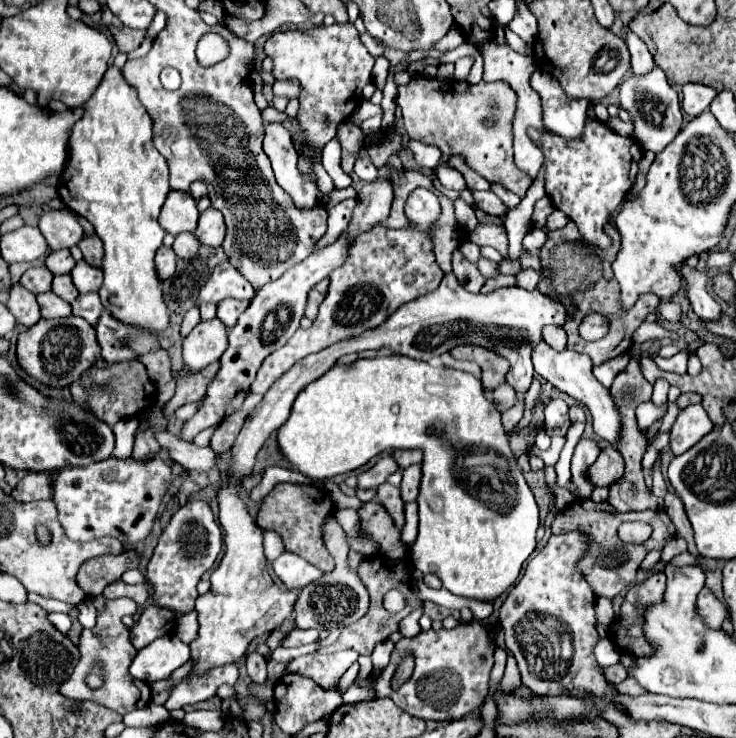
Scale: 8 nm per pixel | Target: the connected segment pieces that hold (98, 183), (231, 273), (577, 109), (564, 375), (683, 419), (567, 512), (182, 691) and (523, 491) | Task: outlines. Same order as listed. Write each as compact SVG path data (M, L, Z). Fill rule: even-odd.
M114 65L104 75L102 83L98 85L92 99L84 105L84 117L76 121L72 129L72 137L68 143L68 161L60 175L58 195L68 209L76 215L86 217L92 225L96 235L104 243L104 283L100 287L102 305L124 325L140 327L158 335L170 325L170 311L162 293L162 283L156 273L154 255L162 245L166 231L158 223L160 209L164 199L170 191L168 185L168 165L166 159L158 153L152 143L152 119L146 113L144 105L136 97L136 91L124 81L120 69Z
M220 263L210 279L206 281L206 285L200 289L200 297L198 303L220 303L224 297L232 297L232 299L250 299L256 293L256 289L250 285L250 281L246 281L242 277L242 273L230 263Z
M534 71L530 75L530 85L540 95L544 127L568 139L580 137L590 101L570 99L564 89L560 89L560 83L544 71Z
M540 341L538 345L534 345L532 349L532 365L534 371L546 379L548 383L552 383L556 389L560 389L562 393L574 397L576 401L580 401L582 405L588 407L592 419L594 419L594 431L598 437L610 441L612 445L616 445L616 437L620 435L620 415L616 413L616 405L612 405L612 397L610 391L604 389L598 379L592 375L592 361L590 357L584 357L576 351L564 349L564 351L554 351L546 341Z
M690 405L682 409L670 433L670 447L674 455L682 455L686 453L686 449L692 449L692 445L696 445L712 429L714 423L710 421L702 405Z
M576 499L574 503L570 503L564 511L560 511L554 521L552 521L552 533L568 533L568 531L580 531L588 535L588 551L586 557L578 563L578 571L582 573L582 577L588 581L588 585L592 587L596 597L606 597L606 599L614 599L620 591L624 591L628 585L634 583L636 579L636 571L640 567L640 563L644 561L644 557L648 555L648 551L652 549L660 549L664 547L664 543L668 539L674 537L676 529L674 523L670 521L668 513L664 509L646 509L646 511L638 511L638 513L618 513L612 509L612 505L608 503L592 503L590 499ZM624 521L646 521L652 525L652 535L648 541L640 543L640 545L632 545L632 543L624 543L618 539L618 527Z
M222 665L222 667L210 669L206 675L186 677L180 685L176 685L172 689L164 707L168 711L172 711L172 709L182 709L186 705L206 701L216 693L218 685L222 685L222 683L234 685L234 681L238 681L238 667L236 665Z
M404 355L336 365L298 393L292 415L278 429L276 441L290 469L306 475L310 483L324 483L326 479L354 471L386 449L422 449L420 529L416 541L410 545L410 557L420 573L434 573L442 581L442 587L454 595L480 601L498 599L514 585L522 563L536 547L538 505L514 461L500 411L486 399L480 381L470 373L446 367L436 369L426 361Z

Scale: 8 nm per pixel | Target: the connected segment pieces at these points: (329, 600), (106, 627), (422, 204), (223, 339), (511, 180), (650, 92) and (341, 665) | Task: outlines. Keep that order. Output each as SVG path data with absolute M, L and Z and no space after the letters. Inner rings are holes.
M346 563L340 567L336 565L332 573L326 573L300 589L294 605L294 623L298 629L332 631L358 621L362 615L366 615L366 611L368 611L368 589L364 587L358 573L348 569Z
M108 599L106 601L106 613L112 621L104 621L104 609L98 613L96 617L96 625L92 629L82 629L80 633L80 661L78 665L74 667L72 675L68 677L68 681L64 681L64 685L60 685L60 693L64 697L70 697L70 699L86 699L86 701L94 701L94 703L100 703L104 705L106 709L112 709L120 715L126 715L134 709L142 709L144 705L148 705L150 701L150 691L144 683L138 683L138 681L132 681L130 673L128 673L128 667L136 655L136 649L132 647L132 643L128 641L128 635L130 631L122 625L122 617L124 615L134 615L136 613L136 605L132 599ZM94 665L100 665L102 673L104 673L104 685L100 689L90 689L84 679L88 675L88 671L94 667Z
M418 187L406 199L404 211L408 219L406 229L376 227L372 233L356 237L356 245L352 245L346 265L334 269L330 275L330 289L320 305L316 321L310 329L298 329L282 349L264 359L262 367L258 369L258 377L250 385L252 393L264 395L272 383L302 357L318 353L338 341L362 333L364 329L384 323L400 305L414 301L440 285L444 273L434 259L434 243L430 237L430 231L440 217L438 197L432 191Z
M220 319L200 321L184 339L182 359L192 371L200 371L218 361L228 347L228 329Z
M416 77L406 87L398 87L398 107L410 139L436 145L442 151L440 165L448 165L450 155L462 155L466 163L484 179L500 181L506 189L524 197L532 181L516 169L513 152L512 122L516 95L502 81L478 85L460 81L438 81Z
M658 67L648 73L648 77L630 77L620 85L620 107L632 113L632 121L636 125L636 139L644 145L644 149L652 153L660 153L682 129L678 93L668 85L664 71Z
M340 651L340 653L332 653L332 655L310 653L310 655L302 655L302 657L292 659L288 665L288 671L308 675L320 687L330 689L346 673L346 669L354 661L356 661L356 653L352 653L352 651L350 653Z

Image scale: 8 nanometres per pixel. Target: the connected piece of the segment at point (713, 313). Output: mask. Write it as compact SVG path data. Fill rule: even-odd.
M684 265L682 277L688 281L688 297L690 297L690 305L692 305L694 313L702 321L718 321L720 319L720 305L706 291L706 273Z

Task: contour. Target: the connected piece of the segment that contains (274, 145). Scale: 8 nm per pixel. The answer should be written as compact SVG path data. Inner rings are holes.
M282 123L264 125L264 153L272 163L278 185L288 191L288 195L292 195L296 205L308 207L322 201L322 193L320 189L316 189L316 181L300 173L298 153L292 145L292 135Z

